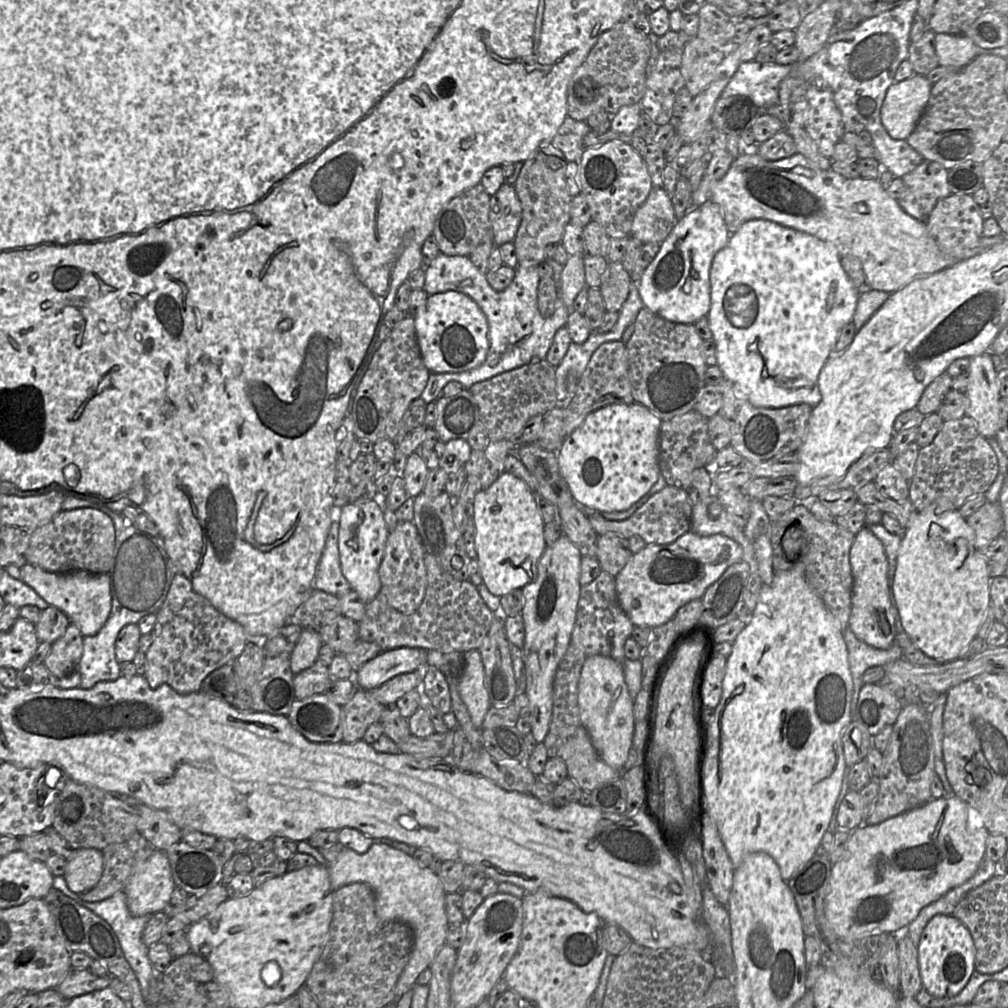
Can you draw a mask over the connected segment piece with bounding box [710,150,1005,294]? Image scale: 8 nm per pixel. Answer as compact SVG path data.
M746 150L744 154L734 159L726 175L715 185L710 201L720 207L730 234L735 233L746 221L764 219L814 236L833 245L841 257L845 255L856 257L863 268L866 288L889 294L898 291L915 278L942 271L974 257L1001 242L1005 236L1003 234L993 237L982 236L972 248L942 251L929 234L925 222L907 214L878 180L844 178L831 169L821 170L800 153L770 161L762 158L755 150Z

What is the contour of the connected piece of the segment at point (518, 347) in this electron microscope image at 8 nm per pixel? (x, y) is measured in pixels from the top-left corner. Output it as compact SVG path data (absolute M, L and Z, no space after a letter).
M440 252L430 265L424 267L423 290L428 295L452 290L469 296L478 304L488 321L490 347L485 361L474 369L455 373L431 373L421 399L427 404L436 402L442 396L443 388L450 381L459 382L468 389L473 384L500 373L546 358L555 333L566 326L571 311L560 298L560 277L564 266L548 258L545 262L552 267L552 279L558 287L555 312L548 318L543 317L538 310L537 289L541 278L537 266L518 265L515 268L513 281L503 291L494 290L488 283L485 274L475 267L468 256L449 256Z

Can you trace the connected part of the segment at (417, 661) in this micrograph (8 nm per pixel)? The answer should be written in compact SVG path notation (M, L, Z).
M400 647L382 651L363 664L354 673L353 680L358 689L369 691L397 675L423 670L426 661L427 650L425 649Z

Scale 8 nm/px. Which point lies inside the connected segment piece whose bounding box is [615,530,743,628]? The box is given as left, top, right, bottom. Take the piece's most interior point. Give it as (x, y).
(656, 581)

